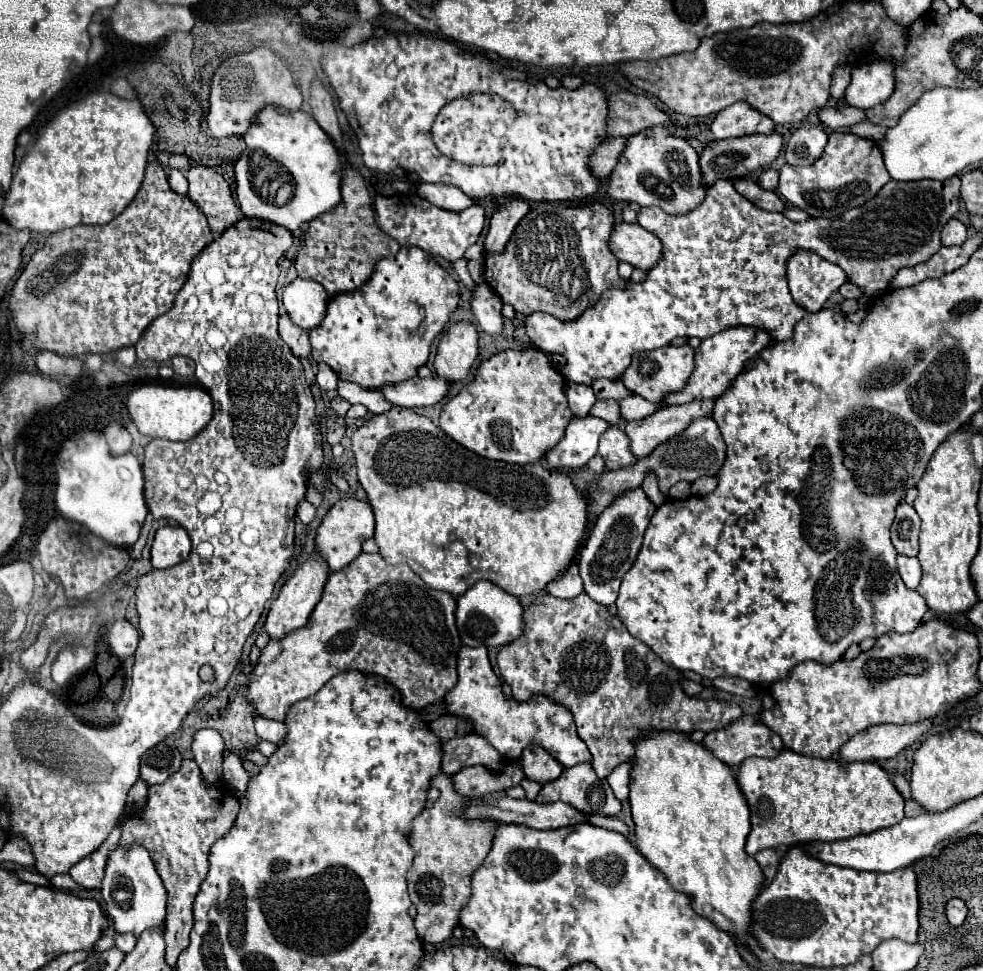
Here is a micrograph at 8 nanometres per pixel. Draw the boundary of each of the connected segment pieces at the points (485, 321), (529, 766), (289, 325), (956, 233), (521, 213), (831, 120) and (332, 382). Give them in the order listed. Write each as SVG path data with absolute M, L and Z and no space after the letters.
M477 283L471 291L471 311L477 317L481 329L489 335L503 331L503 317L499 315L501 299L487 283Z
M527 747L521 757L525 777L537 783L549 783L563 773L563 765L551 757L543 747Z
M281 315L279 317L279 333L281 333L281 339L289 345L289 349L293 351L295 357L303 359L303 357L309 357L311 353L311 345L309 345L309 335L305 329L297 327L289 315Z
M951 219L941 231L943 245L959 245L965 239L967 239L967 227L959 219Z
M511 199L505 205L501 205L489 221L489 231L485 237L485 249L499 253L501 247L507 245L507 239L511 237L515 225L525 217L529 211L529 201L525 199Z
M829 105L829 107L823 107L819 113L819 121L825 123L827 127L831 129L847 129L851 127L853 123L859 123L865 119L865 113L859 111L857 107L849 107L849 105Z
M319 363L317 365L317 385L323 389L323 391L333 391L333 389L337 389L337 381L339 381L339 377L337 377L337 373L329 367L329 365L325 365L325 363Z

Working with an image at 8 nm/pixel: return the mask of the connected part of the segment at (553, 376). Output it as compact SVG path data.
M503 351L493 355L489 361L483 361L477 367L475 379L465 385L459 395L445 403L439 425L451 439L481 457L517 465L535 463L543 457L543 451L549 451L553 443L559 443L559 439L565 435L567 423L573 419L563 395L563 385L565 379L551 367L549 359L541 351Z

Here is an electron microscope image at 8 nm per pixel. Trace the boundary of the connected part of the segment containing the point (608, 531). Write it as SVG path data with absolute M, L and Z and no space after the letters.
M639 489L639 491L627 491L627 495L619 497L611 507L607 507L607 511L603 511L603 515L599 515L585 543L583 555L579 559L579 573L583 579L583 587L593 601L607 607L615 603L619 595L621 579L637 559L643 533L653 513L655 513L655 505L645 497L643 489Z

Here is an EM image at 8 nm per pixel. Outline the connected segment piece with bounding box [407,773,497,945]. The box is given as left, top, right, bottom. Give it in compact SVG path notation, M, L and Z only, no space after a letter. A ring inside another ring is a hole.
M435 775L431 787L441 791L441 797L430 809L423 810L412 821L409 841L415 851L413 867L407 873L407 887L411 903L417 907L415 929L423 943L437 945L451 937L453 927L457 927L457 915L471 893L471 875L479 863L487 857L491 847L491 835L497 823L467 823L455 815L455 807L463 807L467 797L455 795L451 791L449 775Z

